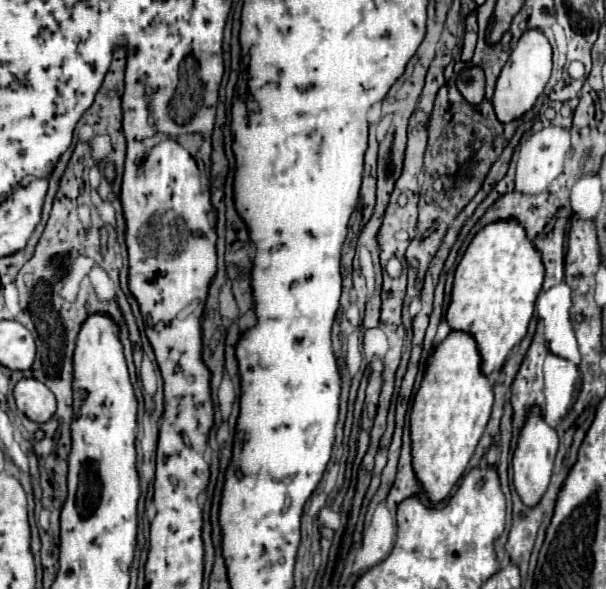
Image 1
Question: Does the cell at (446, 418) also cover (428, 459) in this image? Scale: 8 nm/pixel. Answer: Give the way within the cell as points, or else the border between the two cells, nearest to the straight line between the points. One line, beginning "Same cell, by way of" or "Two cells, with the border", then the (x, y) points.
Same cell, by way of (427, 458)

